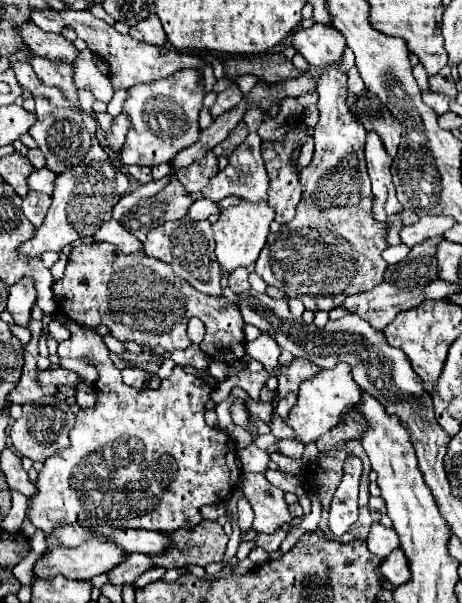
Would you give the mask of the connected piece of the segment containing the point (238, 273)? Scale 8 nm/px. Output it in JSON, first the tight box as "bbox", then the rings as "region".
{"bbox":[229,270,249,294],"region":[[[233,270],[231,278],[229,278],[229,288],[235,292],[235,294],[241,294],[245,290],[249,290],[249,280],[247,280],[247,274],[249,270]]]}

